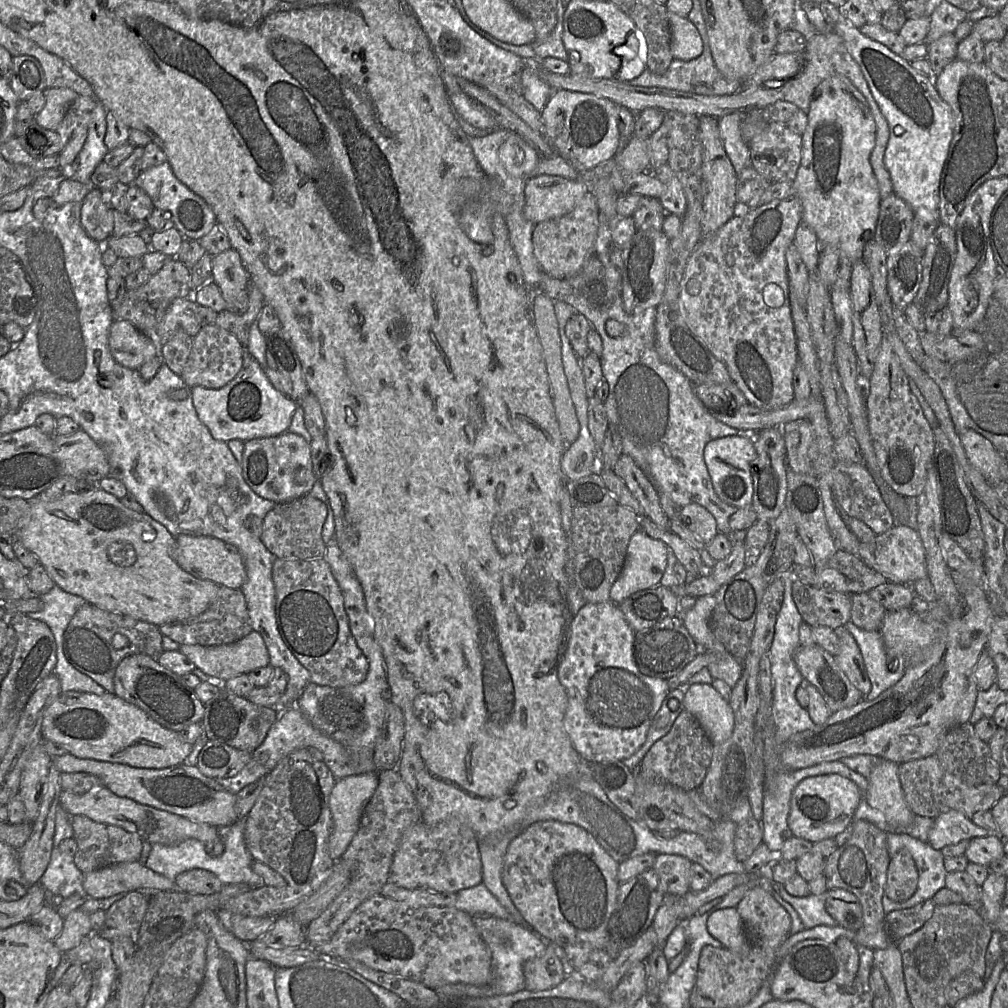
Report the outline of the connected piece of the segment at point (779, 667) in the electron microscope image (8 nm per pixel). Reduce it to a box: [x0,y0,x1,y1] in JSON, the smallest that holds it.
[769,569,815,746]

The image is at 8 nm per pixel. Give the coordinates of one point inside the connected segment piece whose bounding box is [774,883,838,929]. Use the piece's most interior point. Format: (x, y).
(811, 909)

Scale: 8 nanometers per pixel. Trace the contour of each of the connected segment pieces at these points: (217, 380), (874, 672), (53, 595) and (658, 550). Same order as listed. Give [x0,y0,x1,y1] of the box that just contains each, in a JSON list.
[[181,324,244,389],[844,620,906,700],[27,585,87,673],[610,530,668,604]]

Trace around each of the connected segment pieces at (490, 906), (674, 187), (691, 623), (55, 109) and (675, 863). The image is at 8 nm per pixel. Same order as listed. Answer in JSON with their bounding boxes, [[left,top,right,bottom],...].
[[454,884,512,920],[649,163,687,219],[680,595,715,654],[35,88,79,131],[652,854,692,896]]

